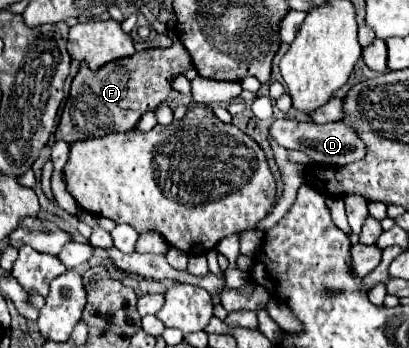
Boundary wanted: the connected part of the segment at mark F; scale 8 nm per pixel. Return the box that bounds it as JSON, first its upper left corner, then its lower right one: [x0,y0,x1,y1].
[55,40,193,144]

